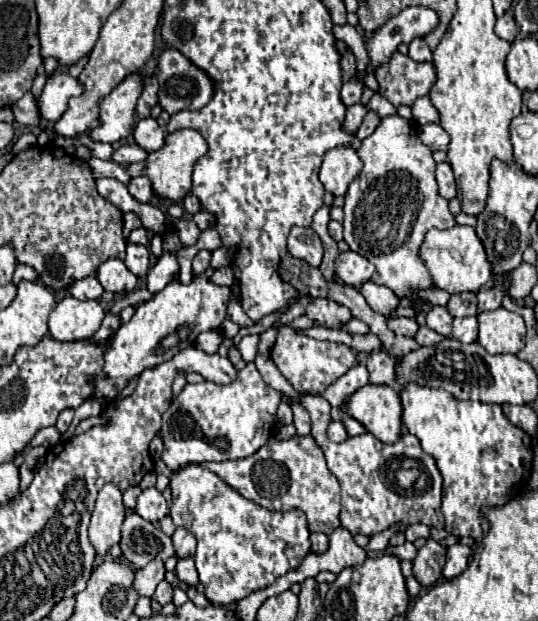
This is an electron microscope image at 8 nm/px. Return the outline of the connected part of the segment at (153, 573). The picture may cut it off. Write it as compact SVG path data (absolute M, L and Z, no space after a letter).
M151 560L145 568L135 570L135 582L133 582L133 586L137 588L137 592L141 596L153 596L157 584L163 580L163 576L165 576L163 560Z

